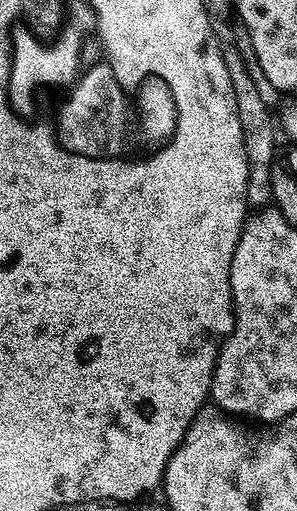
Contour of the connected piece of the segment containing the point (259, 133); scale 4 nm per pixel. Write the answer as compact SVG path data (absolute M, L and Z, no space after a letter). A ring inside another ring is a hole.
M226 48L224 54L227 75L231 79L231 87L235 91L235 107L239 115L239 127L243 131L243 147L247 155L249 178L247 179L245 200L250 206L265 207L270 204L273 196L273 188L269 185L269 180L271 179L271 163L273 162L275 146L278 144L275 117L274 114L273 117L269 114L269 109L265 106L264 99L261 98L261 89L257 86L258 78L256 76L253 78L249 74L244 59L233 49ZM273 129L275 134L273 134Z

